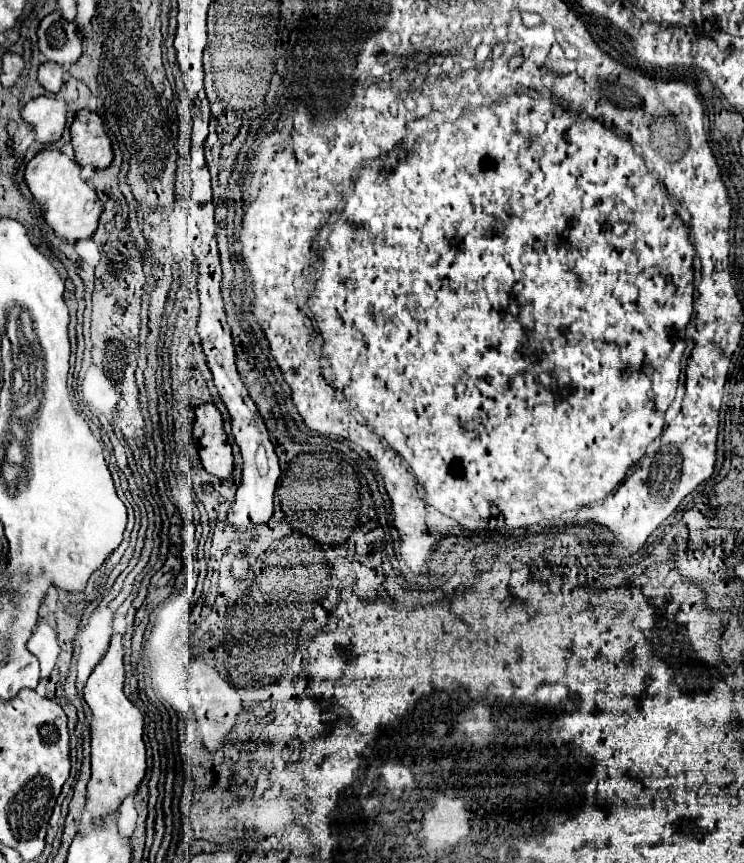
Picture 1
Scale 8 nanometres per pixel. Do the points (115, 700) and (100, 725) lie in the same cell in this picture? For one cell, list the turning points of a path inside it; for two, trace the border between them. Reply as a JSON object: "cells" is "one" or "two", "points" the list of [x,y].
{"cells":"one","points":[[114,716]]}

